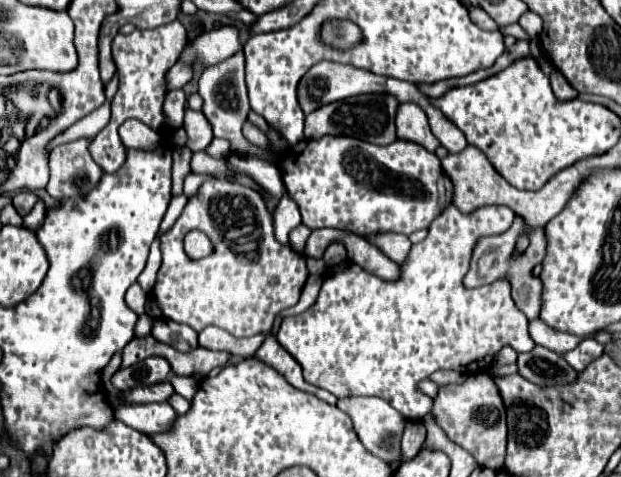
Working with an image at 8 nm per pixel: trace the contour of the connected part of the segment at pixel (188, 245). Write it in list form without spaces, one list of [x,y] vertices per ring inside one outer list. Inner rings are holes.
[[[189,231],[185,235],[185,253],[191,259],[201,259],[211,253],[211,239],[203,231]]]

